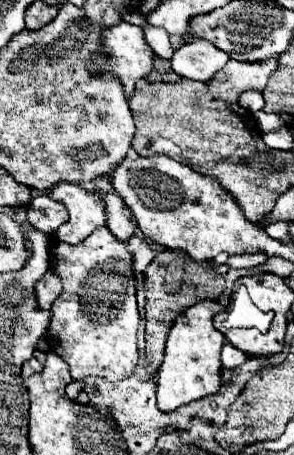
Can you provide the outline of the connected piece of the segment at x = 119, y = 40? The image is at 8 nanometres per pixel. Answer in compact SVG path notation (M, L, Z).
M122 21L122 23L114 25L114 27L108 27L108 29L104 31L102 45L104 45L102 53L104 53L106 57L110 57L110 59L96 57L96 59L94 59L94 65L90 67L90 71L92 71L92 73L100 73L100 71L112 71L112 73L116 73L118 79L120 79L122 85L124 85L126 97L130 97L130 93L134 91L136 81L142 79L142 77L148 77L148 75L152 73L152 69L154 69L154 51L152 51L152 47L146 43L144 31L142 31L140 27L136 27L136 25L130 25L130 23Z

